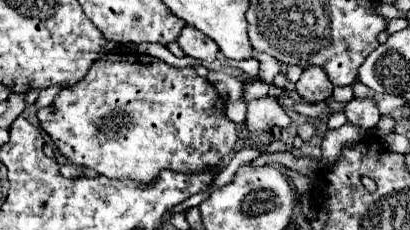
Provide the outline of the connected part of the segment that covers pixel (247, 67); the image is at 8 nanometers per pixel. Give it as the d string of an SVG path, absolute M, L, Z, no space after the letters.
M220 58L222 62L226 62L226 64L230 64L230 66L236 66L236 68L242 68L244 72L248 72L252 78L258 78L258 72L260 72L260 66L258 66L258 62L254 60L254 58L250 58L250 60L244 60L244 62L230 62L230 60L226 60L226 58Z

